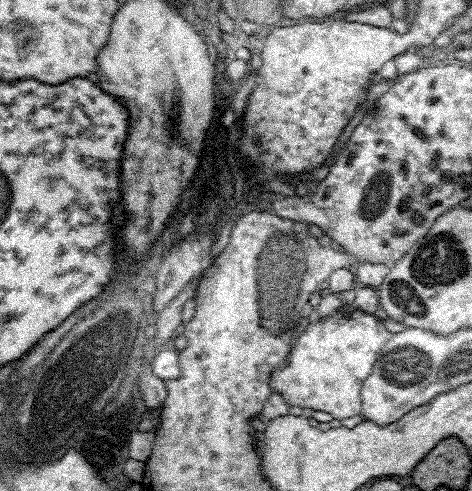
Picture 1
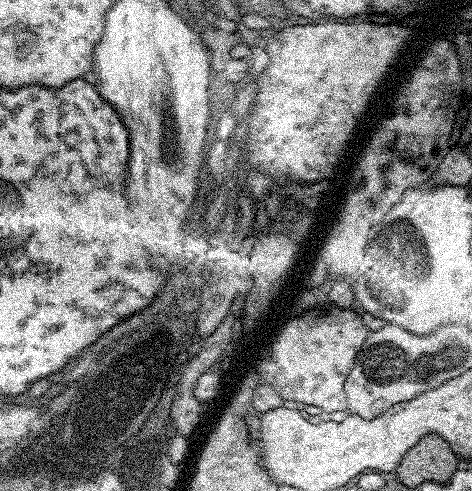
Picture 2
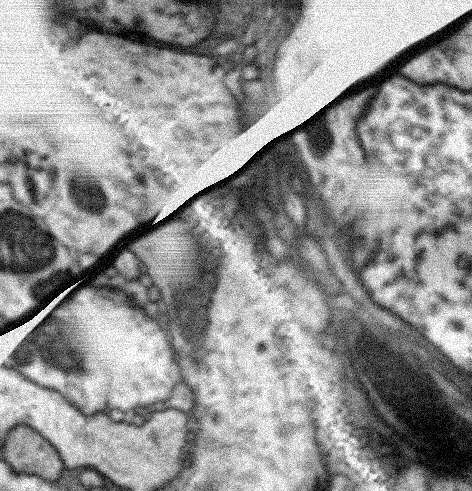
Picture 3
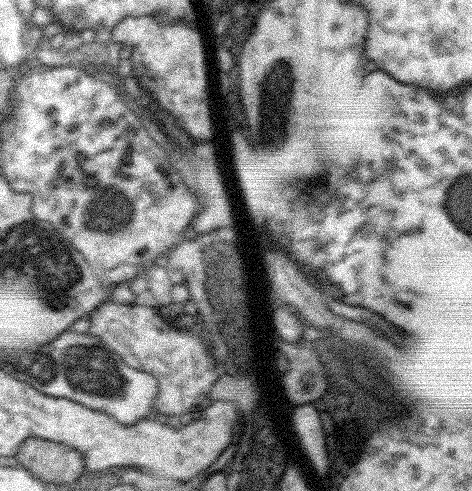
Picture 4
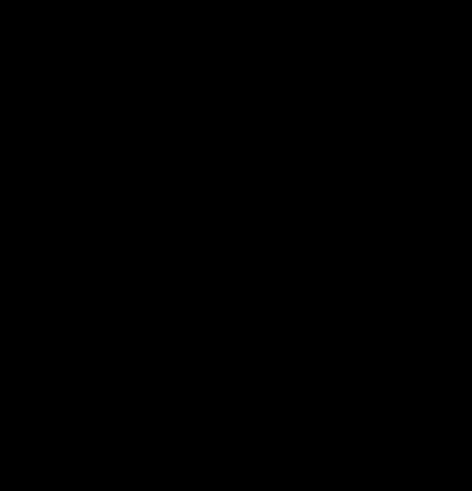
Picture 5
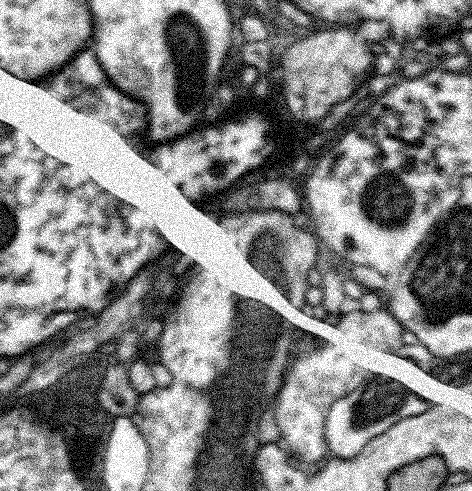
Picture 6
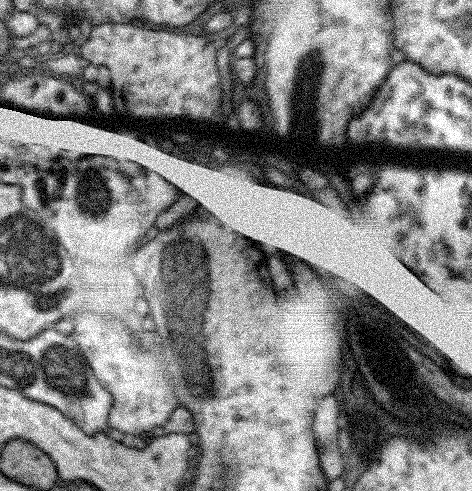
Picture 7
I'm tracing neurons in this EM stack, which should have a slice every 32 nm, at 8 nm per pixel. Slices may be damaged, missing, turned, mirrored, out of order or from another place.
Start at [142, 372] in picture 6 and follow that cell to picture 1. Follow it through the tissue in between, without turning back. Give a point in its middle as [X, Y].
[166, 366]

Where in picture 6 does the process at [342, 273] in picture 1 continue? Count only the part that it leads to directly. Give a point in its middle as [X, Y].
[333, 289]

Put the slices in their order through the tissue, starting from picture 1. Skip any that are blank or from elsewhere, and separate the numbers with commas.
1, 2, 3, 7, 4, 6

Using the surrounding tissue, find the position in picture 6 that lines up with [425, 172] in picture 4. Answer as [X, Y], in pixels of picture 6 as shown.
[35, 198]

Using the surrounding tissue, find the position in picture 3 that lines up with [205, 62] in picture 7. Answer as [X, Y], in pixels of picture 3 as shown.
[215, 82]

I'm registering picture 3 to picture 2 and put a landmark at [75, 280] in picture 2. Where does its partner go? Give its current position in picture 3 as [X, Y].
[441, 274]

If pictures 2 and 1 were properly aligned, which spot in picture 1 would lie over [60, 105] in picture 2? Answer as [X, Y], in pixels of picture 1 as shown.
[56, 99]

